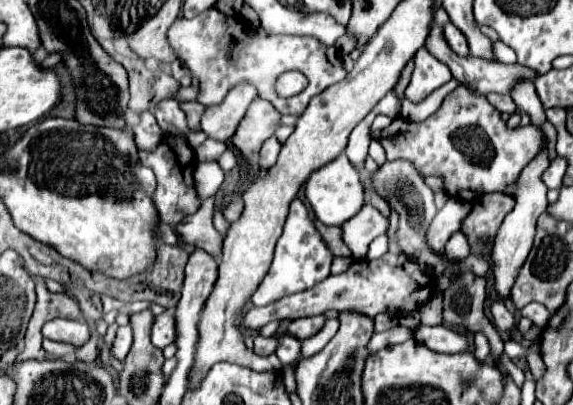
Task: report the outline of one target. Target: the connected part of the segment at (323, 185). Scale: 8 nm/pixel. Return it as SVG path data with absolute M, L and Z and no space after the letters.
M342 153L334 161L330 161L328 165L310 173L310 177L304 185L304 197L310 203L318 221L322 221L324 225L342 225L344 221L348 221L350 217L354 217L362 209L364 187L362 187L358 171L352 167L348 157Z

